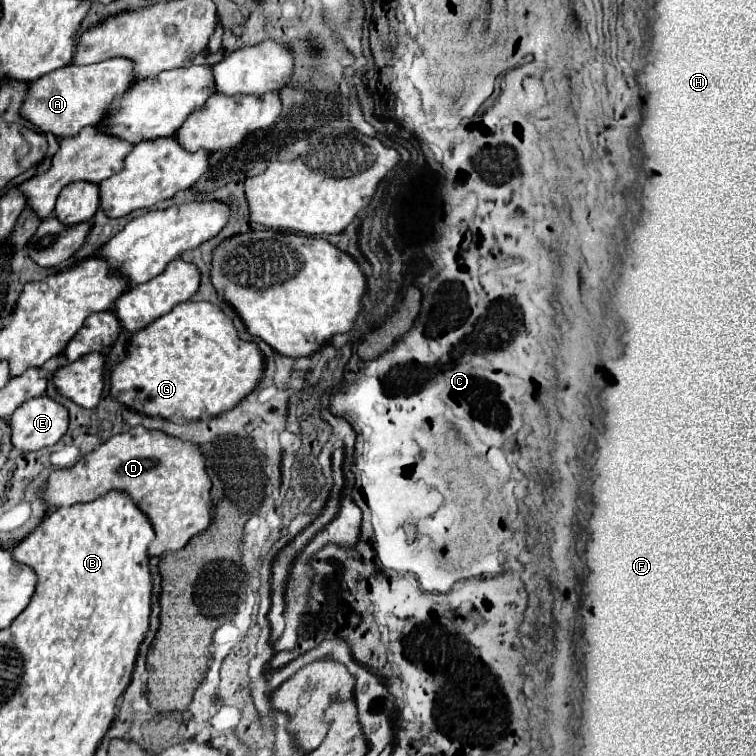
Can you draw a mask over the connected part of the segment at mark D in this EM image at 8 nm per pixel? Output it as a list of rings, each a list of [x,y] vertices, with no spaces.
[[[142,426],[112,436],[100,448],[80,458],[72,468],[54,470],[42,498],[48,502],[48,510],[54,510],[90,502],[112,488],[126,490],[150,518],[156,532],[156,540],[148,550],[150,556],[182,550],[196,534],[208,530],[212,522],[212,482],[200,446]]]

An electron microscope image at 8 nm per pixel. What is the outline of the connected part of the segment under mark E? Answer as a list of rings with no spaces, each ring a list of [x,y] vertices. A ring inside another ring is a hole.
[[[36,396],[16,408],[10,418],[12,444],[18,450],[54,446],[68,430],[68,410],[50,396]]]

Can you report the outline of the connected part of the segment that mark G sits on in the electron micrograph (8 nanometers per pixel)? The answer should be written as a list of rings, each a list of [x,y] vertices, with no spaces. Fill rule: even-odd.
[[[180,302],[180,304],[176,304],[168,314],[164,314],[162,318],[158,318],[156,322],[152,322],[150,326],[146,326],[144,330],[136,332],[136,334],[130,338],[130,344],[128,344],[128,348],[126,348],[126,358],[124,358],[120,364],[116,364],[116,366],[112,368],[112,372],[110,372],[110,380],[112,380],[110,394],[112,394],[118,402],[122,402],[124,406],[128,406],[128,408],[132,408],[132,410],[136,410],[136,412],[140,412],[140,414],[144,412],[144,414],[148,414],[148,416],[162,416],[162,418],[172,418],[172,416],[180,414],[180,416],[186,418],[186,420],[208,420],[208,418],[214,418],[214,416],[218,416],[218,414],[222,414],[222,412],[232,410],[234,406],[238,406],[238,404],[260,384],[262,376],[264,376],[264,358],[262,358],[262,352],[260,352],[258,344],[256,344],[256,342],[246,342],[246,340],[242,340],[242,338],[238,336],[238,330],[236,330],[232,318],[228,318],[226,312],[224,312],[220,306],[216,306],[216,304],[212,304],[212,302]]]

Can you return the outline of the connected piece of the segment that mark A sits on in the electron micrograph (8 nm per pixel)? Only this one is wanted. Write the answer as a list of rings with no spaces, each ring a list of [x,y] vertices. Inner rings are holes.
[[[108,58],[104,62],[88,66],[68,64],[32,82],[20,112],[42,132],[52,132],[58,138],[68,138],[76,136],[78,130],[82,130],[84,126],[100,124],[112,102],[126,94],[128,88],[134,84],[136,84],[134,62],[126,58]]]

